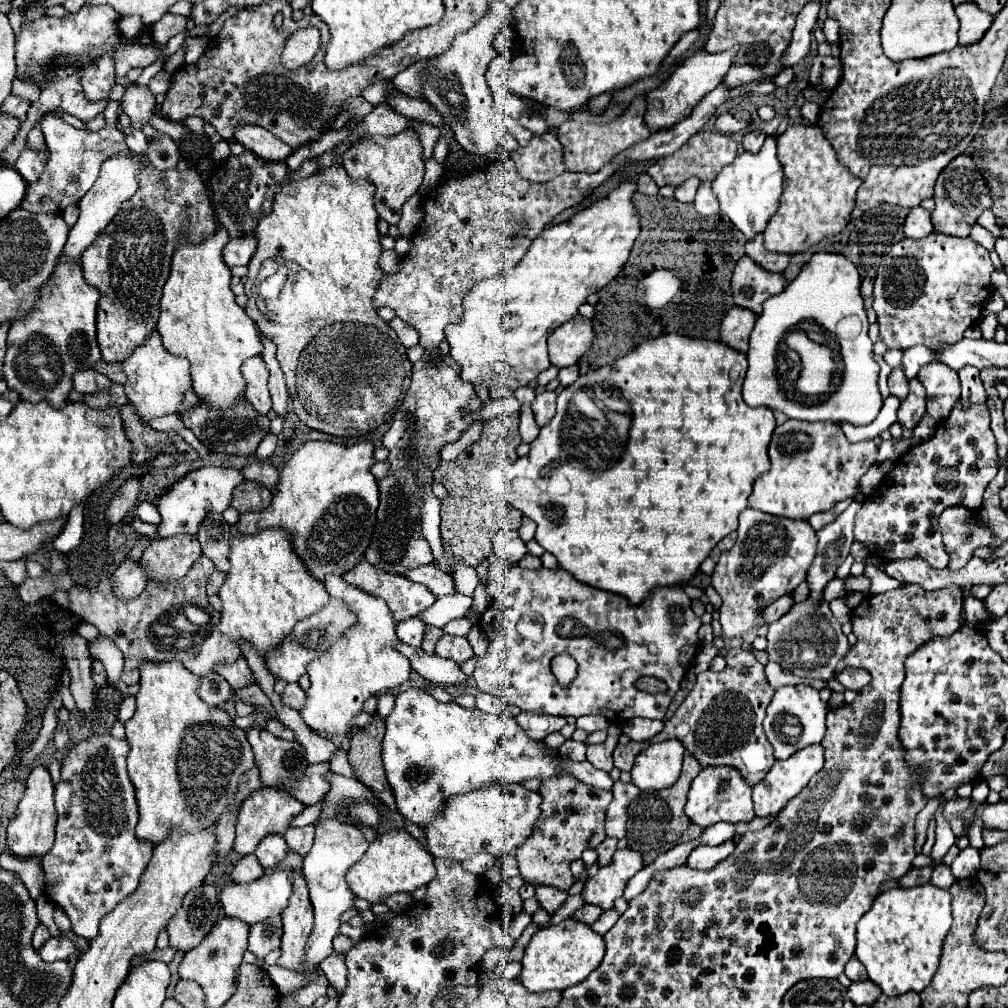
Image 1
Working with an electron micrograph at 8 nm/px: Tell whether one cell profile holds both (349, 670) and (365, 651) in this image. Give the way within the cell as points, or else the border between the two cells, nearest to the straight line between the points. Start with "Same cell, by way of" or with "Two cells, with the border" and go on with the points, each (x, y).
Same cell, by way of (360, 663)

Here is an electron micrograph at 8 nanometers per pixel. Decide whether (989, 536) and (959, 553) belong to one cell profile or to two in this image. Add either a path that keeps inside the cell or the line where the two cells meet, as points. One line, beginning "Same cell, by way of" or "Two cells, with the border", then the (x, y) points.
Same cell, by way of (975, 543)

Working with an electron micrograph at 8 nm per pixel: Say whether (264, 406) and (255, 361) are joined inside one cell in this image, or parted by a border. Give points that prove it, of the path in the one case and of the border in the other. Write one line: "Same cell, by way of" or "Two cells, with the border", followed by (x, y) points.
Same cell, by way of (259, 384)

